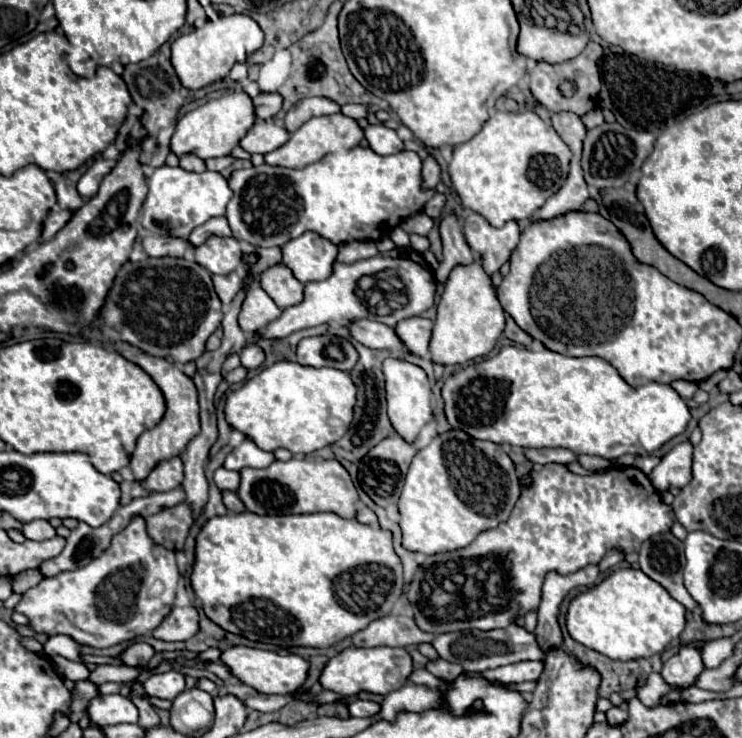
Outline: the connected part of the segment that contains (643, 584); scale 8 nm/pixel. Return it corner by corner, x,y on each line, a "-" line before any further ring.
617,568
601,584
579,592
567,606
569,636
613,660
635,660
663,652
685,628
685,606
635,568

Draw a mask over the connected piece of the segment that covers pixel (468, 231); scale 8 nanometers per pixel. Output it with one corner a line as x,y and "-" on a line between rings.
471,212
467,216
463,232
471,250
483,258
483,268
489,274
499,270
509,260
519,242
519,226
515,220
505,222
501,228
495,228
477,212

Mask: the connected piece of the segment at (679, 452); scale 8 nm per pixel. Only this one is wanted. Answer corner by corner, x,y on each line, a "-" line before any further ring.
687,440
663,456
661,464
649,474
649,480
657,492
669,490
671,486
683,488
691,480
691,452
693,444

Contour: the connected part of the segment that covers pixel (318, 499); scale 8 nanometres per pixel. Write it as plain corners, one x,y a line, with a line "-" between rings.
291,458
289,462
275,460
271,466
255,470
255,468
241,468
241,484
239,484
239,498
249,512
255,514
309,514
309,512
335,512
341,518
355,518
355,502
359,500
357,490
347,474
347,470
337,460
313,460
307,462
305,458

